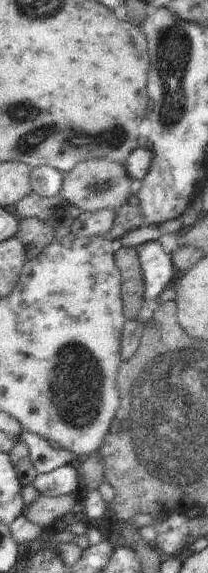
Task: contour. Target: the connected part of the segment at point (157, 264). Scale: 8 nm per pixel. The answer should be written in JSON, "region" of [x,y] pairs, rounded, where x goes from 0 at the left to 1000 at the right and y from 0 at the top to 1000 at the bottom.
{"region":[[[726,419],[692,424],[663,447],[692,490],[692,522],[760,525],[774,510],[851,476],[827,445],[793,438],[764,419]]]}

